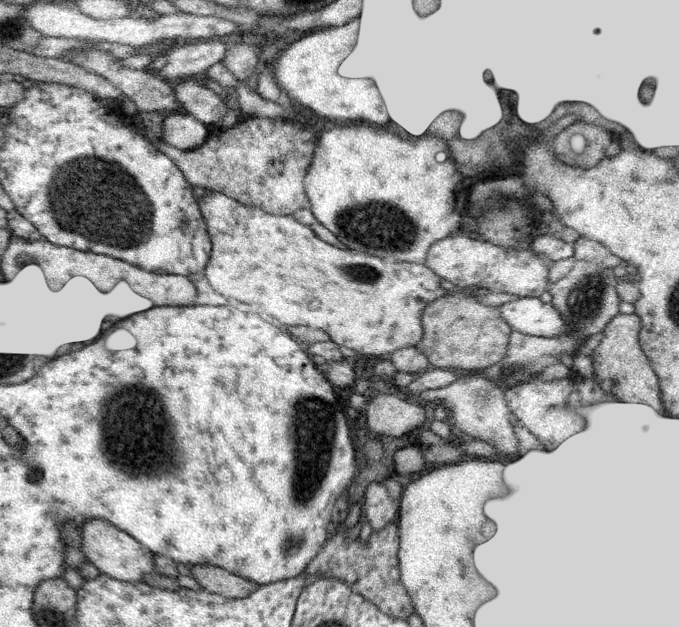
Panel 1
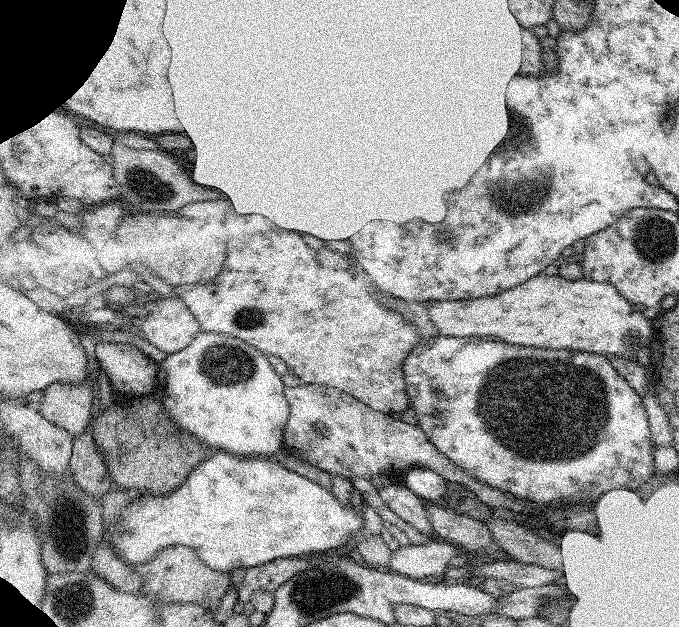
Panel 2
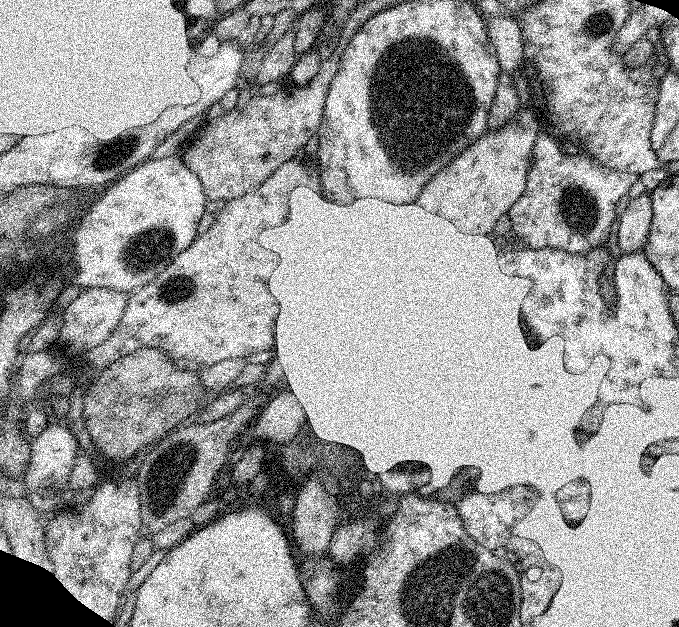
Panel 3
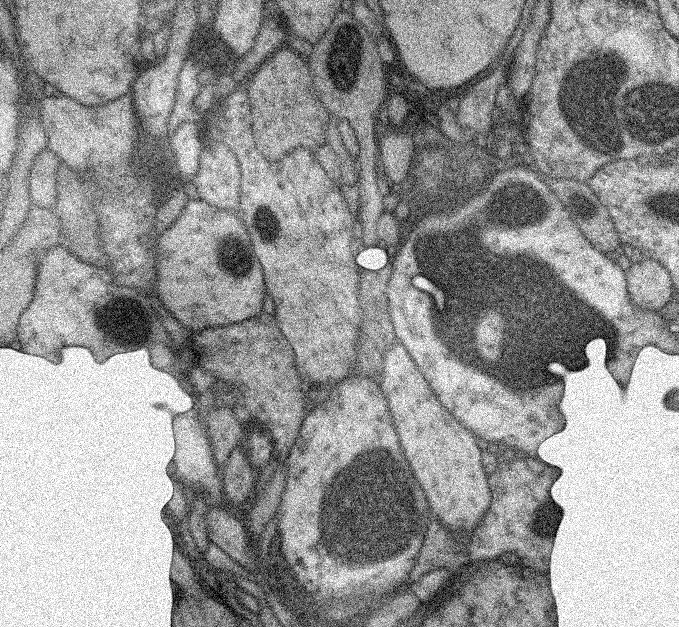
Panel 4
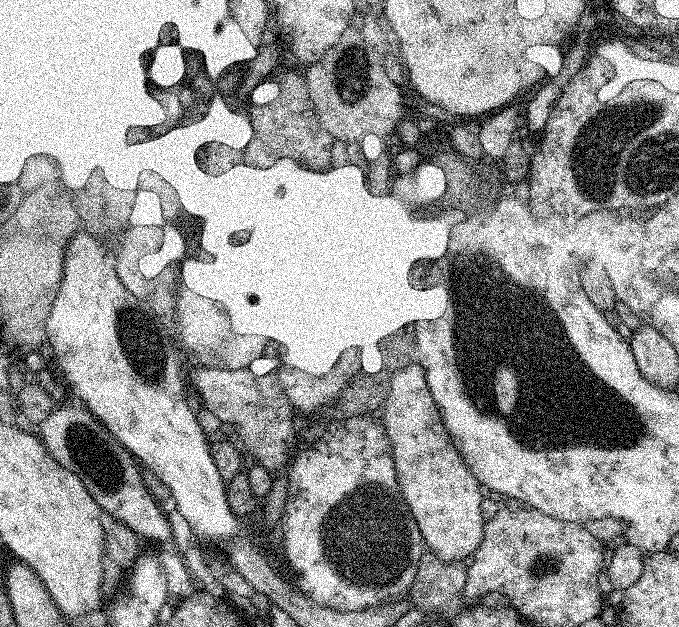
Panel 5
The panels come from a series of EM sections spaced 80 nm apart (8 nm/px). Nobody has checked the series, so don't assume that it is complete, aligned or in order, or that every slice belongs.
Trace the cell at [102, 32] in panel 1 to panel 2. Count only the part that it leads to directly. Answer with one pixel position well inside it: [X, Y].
[350, 586]

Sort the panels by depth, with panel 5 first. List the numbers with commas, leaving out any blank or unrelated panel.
5, 4, 3, 2, 1

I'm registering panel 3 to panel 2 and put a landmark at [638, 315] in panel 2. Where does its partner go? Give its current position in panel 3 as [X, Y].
[537, 151]

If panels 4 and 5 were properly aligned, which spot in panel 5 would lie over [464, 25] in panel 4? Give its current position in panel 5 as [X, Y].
[492, 60]

